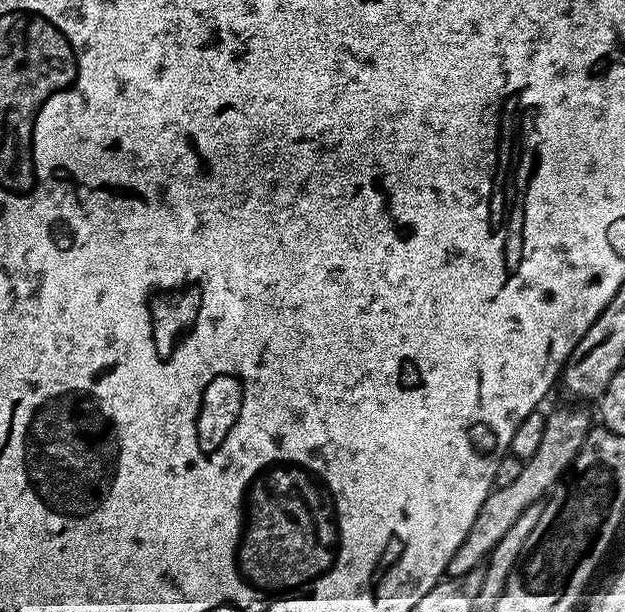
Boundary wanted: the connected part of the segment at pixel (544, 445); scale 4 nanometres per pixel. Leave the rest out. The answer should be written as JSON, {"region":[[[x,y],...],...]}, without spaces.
{"region":[[[570,405],[574,407],[558,407],[554,412],[546,415],[544,425],[544,438],[540,441],[540,449],[532,453],[532,457],[525,460],[520,469],[520,477],[512,481],[512,485],[495,487],[490,496],[480,505],[480,513],[476,513],[476,521],[472,521],[472,529],[468,529],[468,537],[460,541],[460,549],[452,553],[452,561],[448,561],[446,575],[451,579],[464,577],[464,573],[479,570],[492,553],[496,541],[516,525],[516,517],[528,509],[528,505],[542,503],[559,486],[558,478],[565,476],[574,466],[574,458],[580,453],[588,433],[592,429],[590,415],[585,406]]]}

